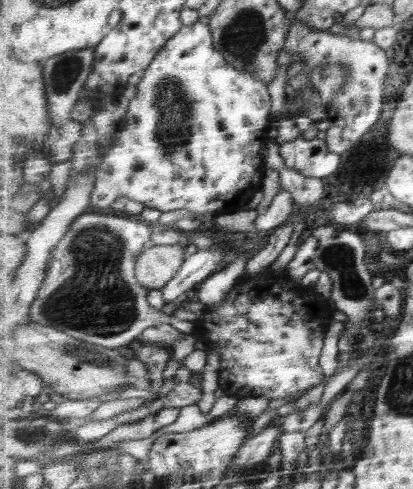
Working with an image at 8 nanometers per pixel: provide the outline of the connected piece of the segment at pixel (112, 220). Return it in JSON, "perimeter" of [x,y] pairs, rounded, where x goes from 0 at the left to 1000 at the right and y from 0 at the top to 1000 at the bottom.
{"perimeter":[[[240,427],[199,438],[131,511],[116,566],[77,626],[73,650],[80,663],[138,671],[186,693],[264,714],[288,714],[337,695],[346,681],[380,661],[414,663],[429,675],[462,683],[472,673],[467,658],[404,644],[361,622],[361,589],[341,581],[332,566],[337,526],[354,511],[351,499],[368,489],[373,472],[373,458],[334,442]]]}

